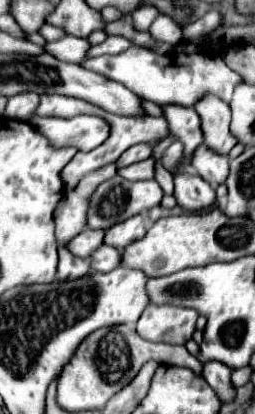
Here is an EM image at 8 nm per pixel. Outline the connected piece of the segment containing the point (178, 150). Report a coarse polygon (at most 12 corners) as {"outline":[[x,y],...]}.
{"outline":[[173,142],[165,150],[167,168],[173,166],[181,160],[183,154],[183,144]]}

